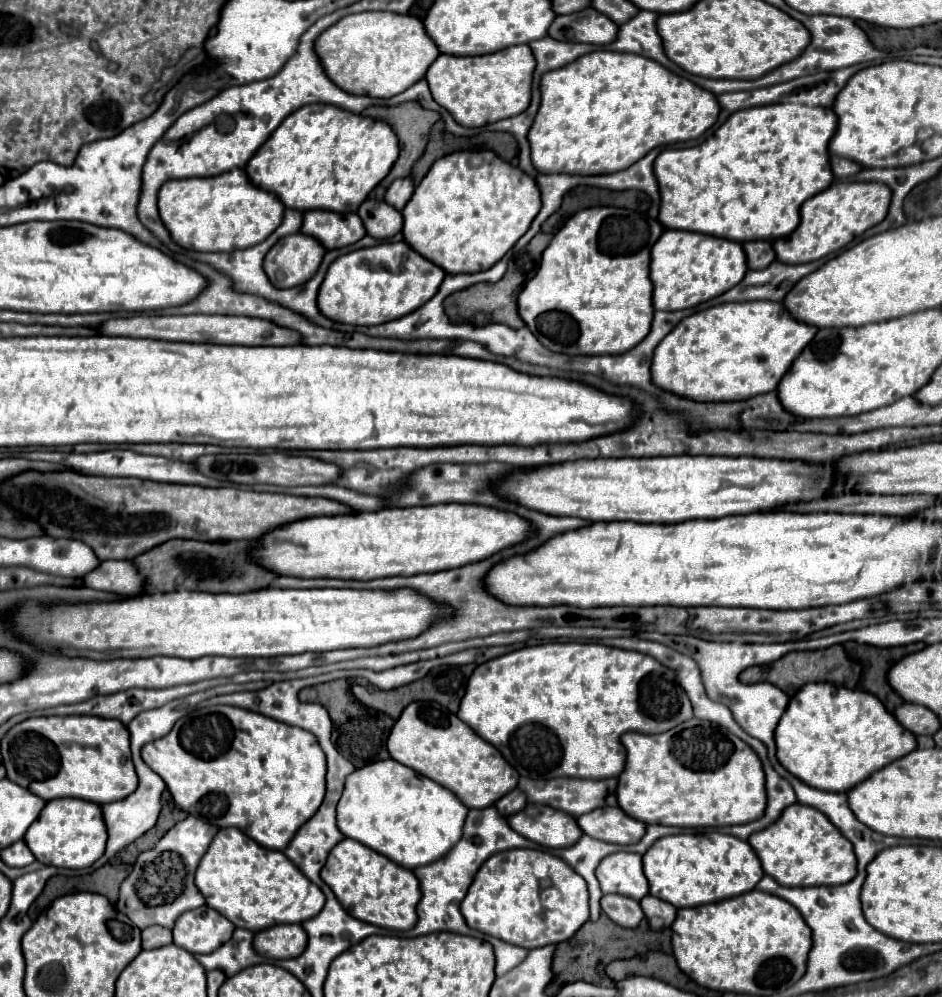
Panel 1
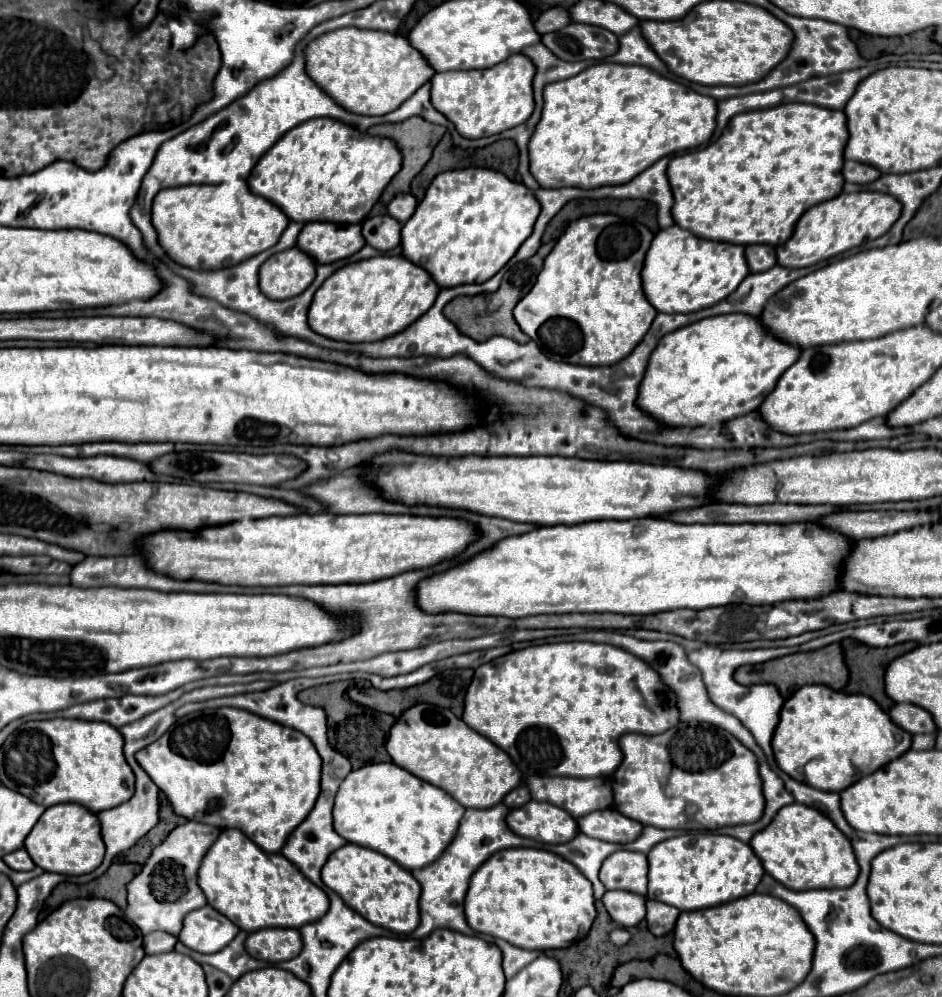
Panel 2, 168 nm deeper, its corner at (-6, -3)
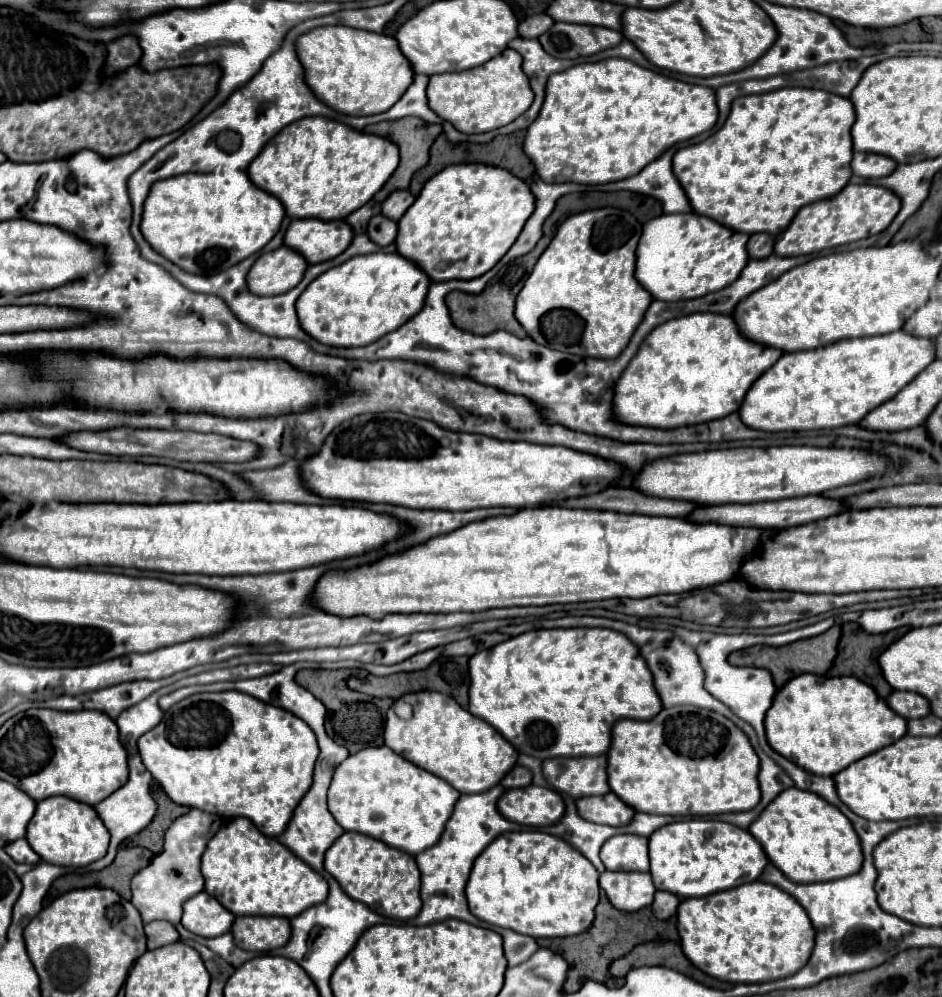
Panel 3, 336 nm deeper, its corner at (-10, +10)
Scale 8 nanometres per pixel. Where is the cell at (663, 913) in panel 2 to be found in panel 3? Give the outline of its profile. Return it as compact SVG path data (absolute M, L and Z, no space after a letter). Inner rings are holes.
M657 891L651 909L653 909L653 915L657 919L669 919L677 913L679 903L681 903L681 899L677 895L673 895L669 891Z

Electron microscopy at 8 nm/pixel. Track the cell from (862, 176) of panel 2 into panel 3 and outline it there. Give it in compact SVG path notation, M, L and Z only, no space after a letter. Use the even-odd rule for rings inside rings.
M855 153L851 161L851 169L855 175L863 179L873 179L873 177L883 177L889 175L897 163L885 155L877 153Z

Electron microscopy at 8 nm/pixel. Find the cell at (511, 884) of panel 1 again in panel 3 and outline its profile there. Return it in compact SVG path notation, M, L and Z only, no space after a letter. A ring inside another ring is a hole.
M541 831L499 835L477 859L465 887L469 909L481 921L529 937L569 937L583 933L599 903L599 873L567 841Z

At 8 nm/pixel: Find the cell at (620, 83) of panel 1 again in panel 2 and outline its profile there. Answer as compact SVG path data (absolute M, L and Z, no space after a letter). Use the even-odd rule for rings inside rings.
M595 64L573 78L547 84L543 98L543 114L529 140L531 174L541 188L577 186L589 190L625 184L655 160L705 144L715 130L715 100L701 96L679 82L661 78L643 66Z

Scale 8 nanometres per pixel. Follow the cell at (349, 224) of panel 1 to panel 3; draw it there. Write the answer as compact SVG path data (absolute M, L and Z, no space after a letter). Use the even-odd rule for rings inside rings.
M293 219L285 233L285 243L291 249L297 249L307 263L315 265L335 255L343 253L355 233L351 225L343 219L323 221L323 219Z

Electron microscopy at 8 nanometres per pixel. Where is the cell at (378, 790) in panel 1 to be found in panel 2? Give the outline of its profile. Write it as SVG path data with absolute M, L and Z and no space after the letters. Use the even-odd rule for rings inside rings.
M379 762L349 772L349 776L341 782L339 792L335 796L333 820L337 820L335 824L337 834L343 836L347 842L367 846L379 854L393 858L395 862L399 862L399 866L407 870L415 870L435 862L441 856L441 852L447 848L447 844L451 844L459 820L463 818L463 812L465 808L457 804L457 800L453 800L441 788L423 782L421 778L413 776L411 772L399 768L393 762Z

